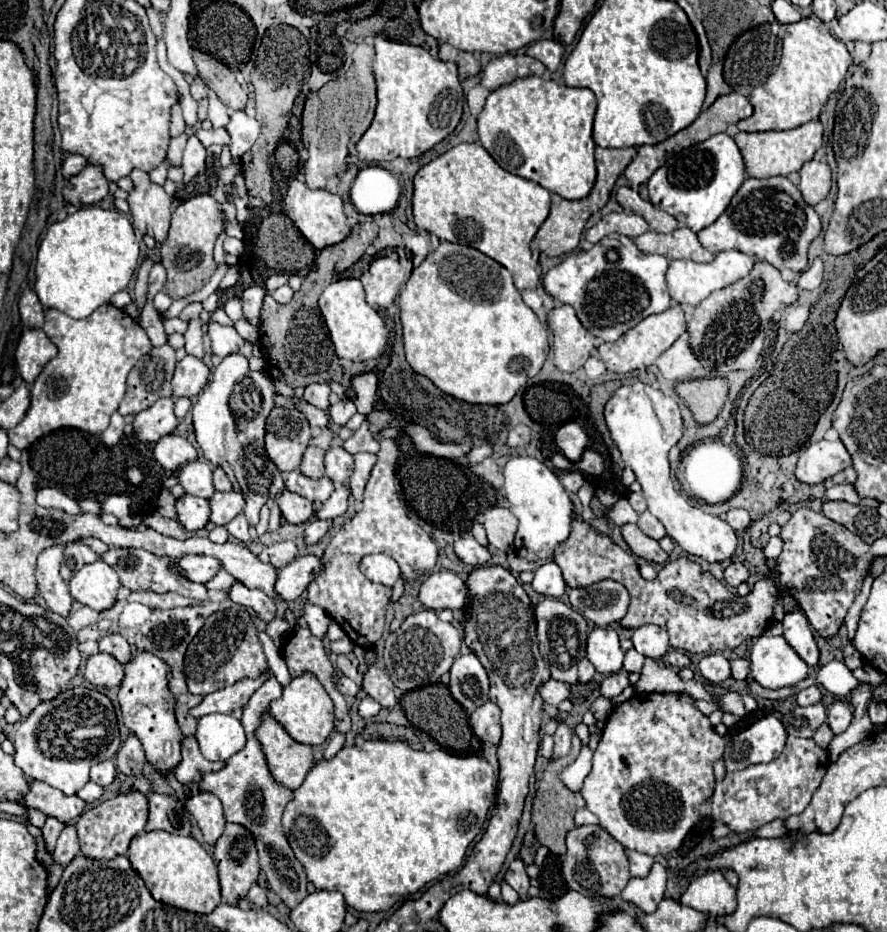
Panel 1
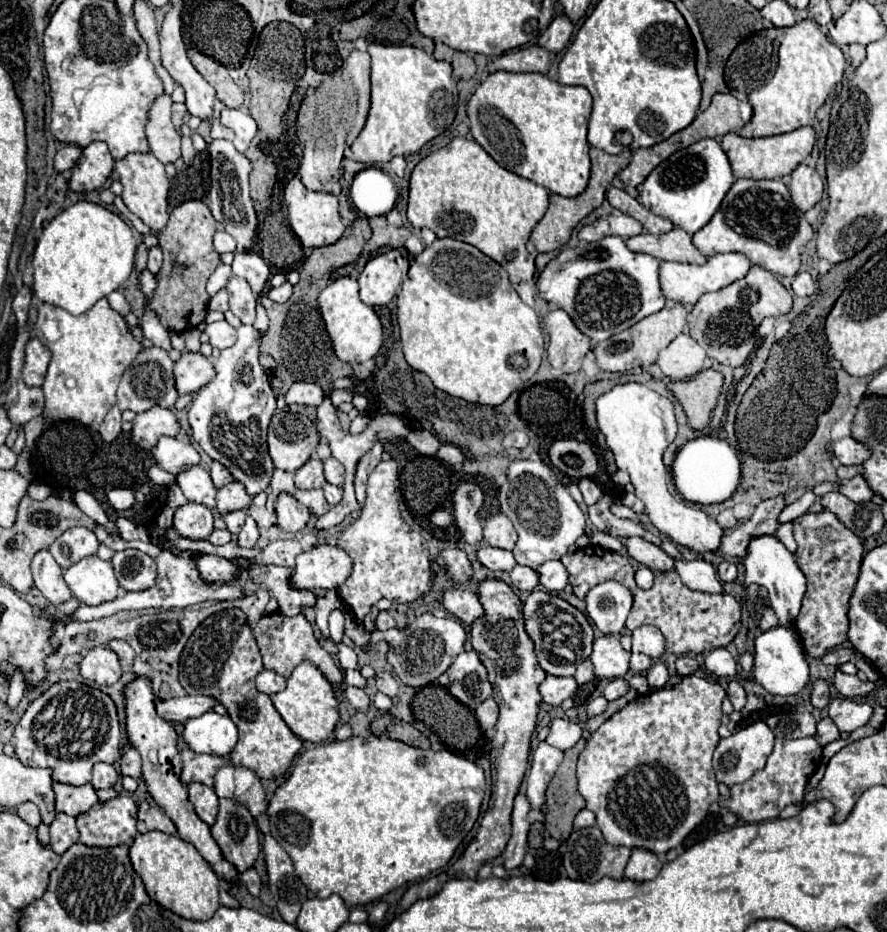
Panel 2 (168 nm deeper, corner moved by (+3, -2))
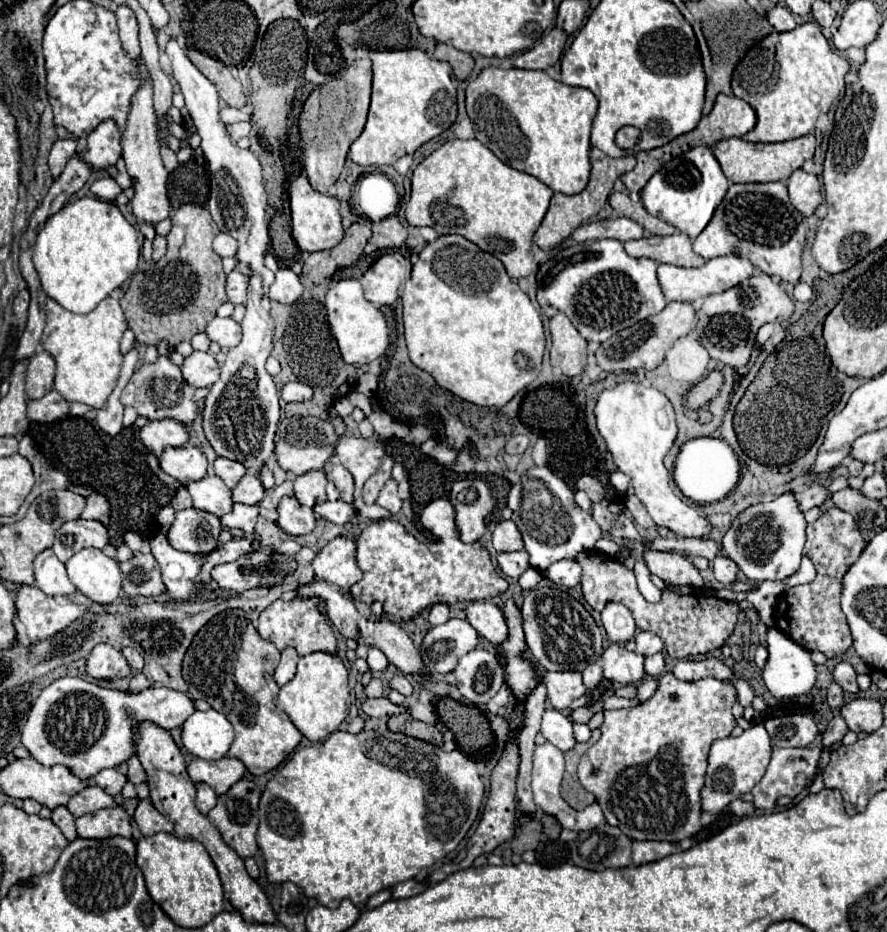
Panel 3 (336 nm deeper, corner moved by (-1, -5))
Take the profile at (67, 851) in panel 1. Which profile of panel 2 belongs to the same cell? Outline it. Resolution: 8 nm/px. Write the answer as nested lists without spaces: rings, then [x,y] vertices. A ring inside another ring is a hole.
[[[57,814],[51,824],[51,850],[55,854],[65,854],[67,848],[79,842],[79,830],[73,816]]]

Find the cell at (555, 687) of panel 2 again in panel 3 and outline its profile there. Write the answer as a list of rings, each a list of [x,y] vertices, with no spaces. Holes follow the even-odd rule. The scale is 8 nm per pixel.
[[[561,671],[561,673],[545,673],[547,697],[555,709],[567,709],[573,699],[585,695],[585,685],[581,681],[579,671]]]

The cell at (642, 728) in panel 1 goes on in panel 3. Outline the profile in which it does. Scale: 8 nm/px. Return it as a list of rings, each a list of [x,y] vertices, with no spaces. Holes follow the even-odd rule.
[[[663,673],[659,679],[657,679],[657,691],[651,699],[647,699],[645,703],[639,703],[637,707],[631,707],[631,709],[615,709],[615,711],[603,711],[605,713],[605,721],[601,725],[601,737],[599,741],[581,757],[581,763],[579,763],[579,781],[583,783],[583,787],[587,791],[591,791],[595,797],[597,797],[597,803],[601,805],[603,809],[603,815],[607,819],[609,825],[617,825],[625,835],[629,835],[631,839],[639,839],[639,841],[681,841],[685,837],[691,837],[695,835],[699,829],[701,829],[701,823],[699,823],[699,817],[701,817],[701,799],[699,799],[699,791],[705,783],[705,769],[707,769],[707,751],[711,747],[711,743],[715,739],[721,739],[721,737],[729,737],[731,731],[737,727],[737,721],[735,717],[731,715],[731,705],[737,701],[737,693],[735,693],[735,687],[727,681],[719,681],[719,679],[713,679],[713,677],[705,677],[705,679],[699,679],[699,681],[681,681],[677,679],[673,673]]]

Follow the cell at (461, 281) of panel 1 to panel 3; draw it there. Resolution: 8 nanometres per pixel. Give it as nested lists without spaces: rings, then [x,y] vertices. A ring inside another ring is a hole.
[[[441,235],[433,243],[427,243],[413,265],[401,301],[404,336],[411,361],[453,395],[481,407],[503,407],[539,375],[545,351],[545,331],[539,311],[519,285],[511,281],[503,263],[465,237]]]

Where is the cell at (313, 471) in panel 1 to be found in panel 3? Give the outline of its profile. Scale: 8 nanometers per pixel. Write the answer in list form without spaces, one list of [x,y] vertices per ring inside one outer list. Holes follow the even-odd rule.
[[[309,471],[295,479],[295,497],[305,507],[315,507],[325,501],[327,477],[323,471]]]

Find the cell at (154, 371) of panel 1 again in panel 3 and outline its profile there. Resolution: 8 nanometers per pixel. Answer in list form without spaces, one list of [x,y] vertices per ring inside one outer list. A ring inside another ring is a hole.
[[[159,357],[153,365],[141,365],[129,379],[121,399],[123,405],[131,405],[137,409],[139,415],[147,419],[175,419],[179,423],[193,423],[197,417],[197,403],[193,401],[195,389],[189,387],[181,375],[181,369],[173,365],[167,357]]]

